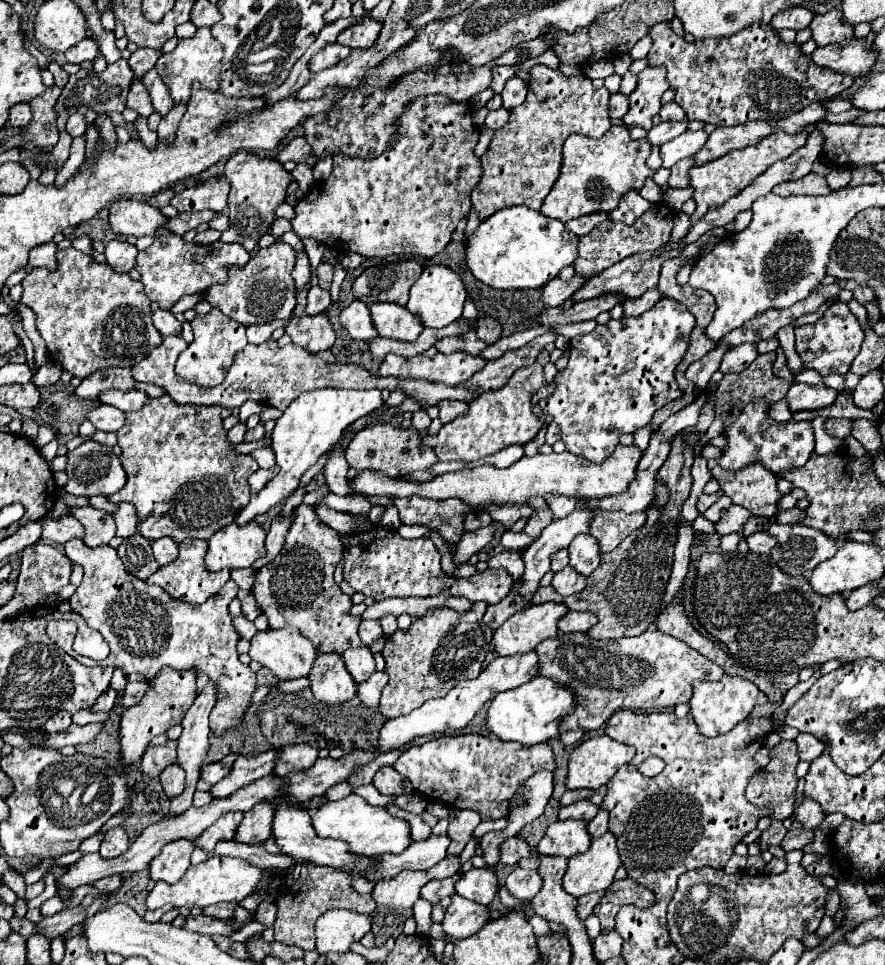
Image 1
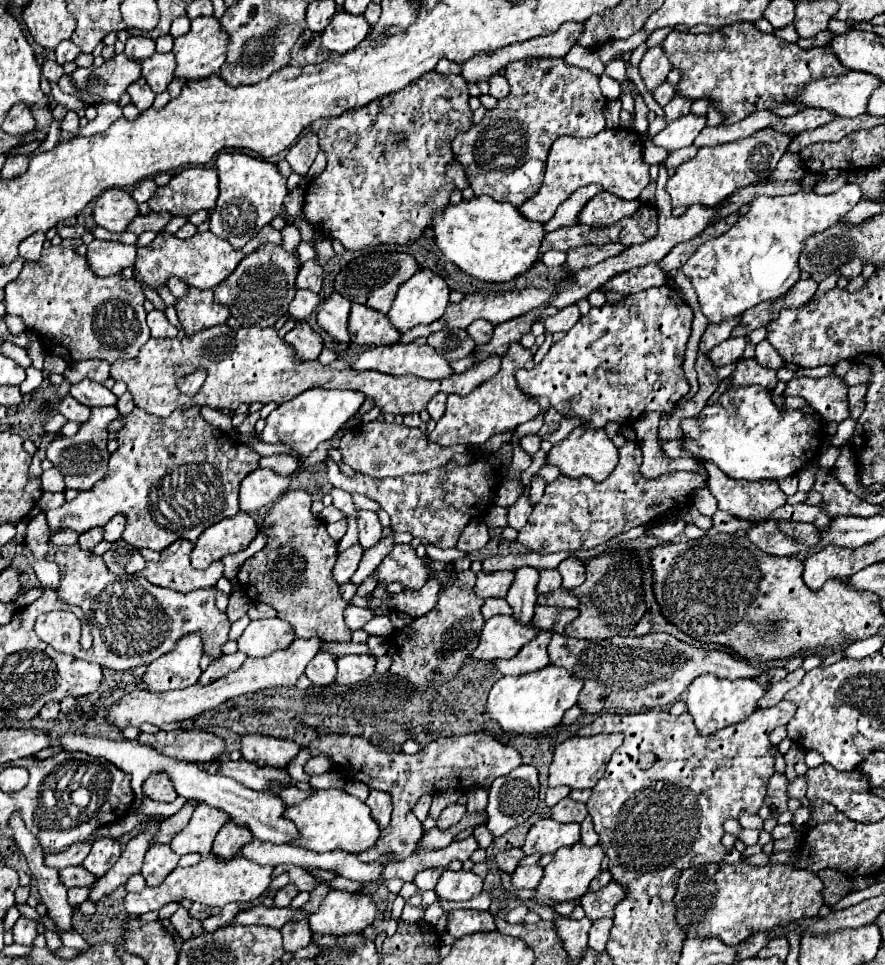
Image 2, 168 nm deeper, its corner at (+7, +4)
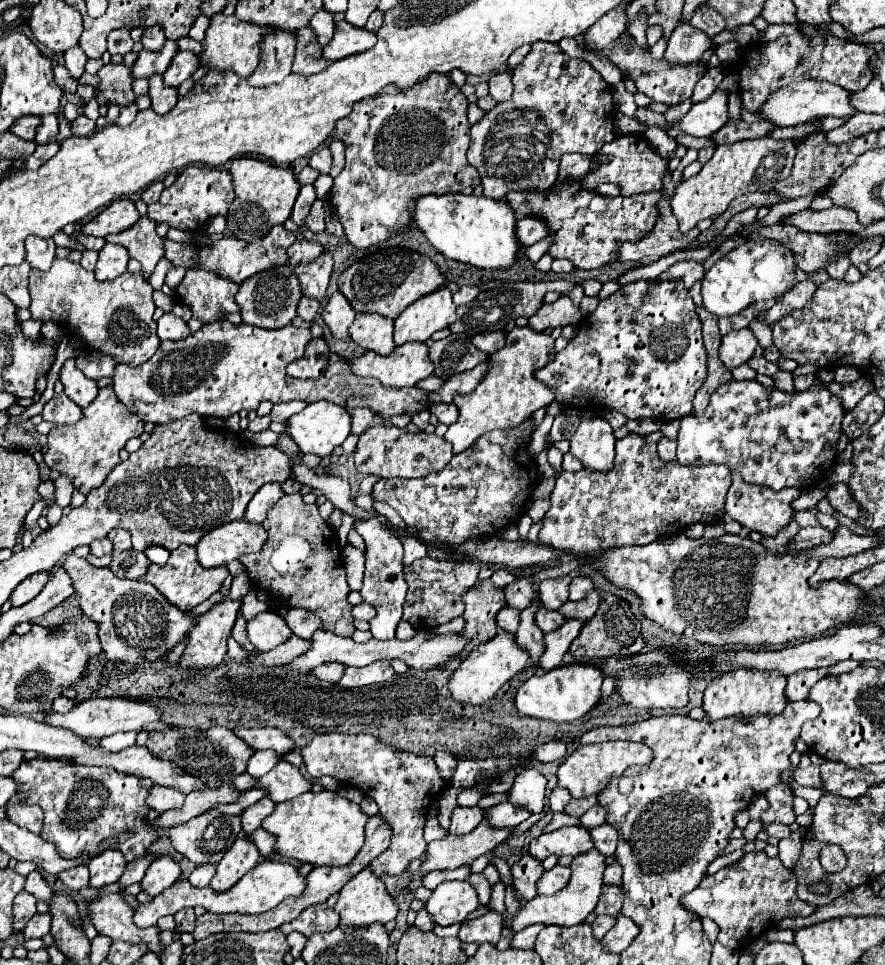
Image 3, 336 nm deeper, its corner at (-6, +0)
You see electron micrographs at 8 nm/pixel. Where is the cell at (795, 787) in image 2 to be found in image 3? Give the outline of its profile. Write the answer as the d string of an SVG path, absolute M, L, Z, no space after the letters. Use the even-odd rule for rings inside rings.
M811 764L807 768L797 768L793 774L793 780L801 786L811 786L817 788L821 784L821 776L819 776L819 766Z

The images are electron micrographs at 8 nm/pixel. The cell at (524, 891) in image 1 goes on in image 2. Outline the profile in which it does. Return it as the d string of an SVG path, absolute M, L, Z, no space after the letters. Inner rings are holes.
M518 866L516 872L512 872L512 876L510 876L512 886L514 886L514 890L524 890L524 888L534 890L536 884L540 884L542 874L544 874L544 870L538 866Z

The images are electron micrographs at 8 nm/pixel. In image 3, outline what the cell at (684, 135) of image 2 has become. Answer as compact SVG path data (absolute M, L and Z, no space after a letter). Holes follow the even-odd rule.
M715 90L709 98L703 102L693 104L689 114L681 118L681 124L677 128L670 128L667 133L671 138L676 138L679 134L691 134L691 136L711 136L719 128L725 126L729 120L729 110L727 110L727 92Z

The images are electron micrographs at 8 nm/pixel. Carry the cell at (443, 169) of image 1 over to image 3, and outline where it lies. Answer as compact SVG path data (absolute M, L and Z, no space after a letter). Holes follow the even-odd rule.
M431 74L427 80L415 84L413 88L409 90L393 90L391 86L387 88L387 92L383 96L377 96L377 98L367 98L367 100L361 100L353 106L353 112L351 116L343 118L337 122L337 128L335 128L335 138L339 138L345 148L347 148L347 162L345 162L345 168L343 172L335 178L335 184L329 192L329 200L333 202L335 206L335 214L339 216L341 224L343 224L343 230L345 230L345 236L347 240L355 246L355 248L369 248L377 242L383 242L399 232L403 232L407 228L407 222L413 218L413 202L417 196L423 196L423 194L455 194L455 192L463 192L467 186L477 186L479 184L479 174L473 166L467 164L467 148L469 148L469 120L467 120L467 98L461 94L461 90L447 78L447 76L441 76L441 74Z

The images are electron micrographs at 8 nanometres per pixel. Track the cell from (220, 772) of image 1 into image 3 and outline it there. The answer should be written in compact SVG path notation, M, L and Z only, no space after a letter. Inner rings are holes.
M281 760L271 772L267 772L265 776L259 778L257 786L265 788L267 796L273 802L285 802L285 800L291 800L291 798L295 798L299 794L309 792L313 782L303 778L299 768L295 768L289 762Z

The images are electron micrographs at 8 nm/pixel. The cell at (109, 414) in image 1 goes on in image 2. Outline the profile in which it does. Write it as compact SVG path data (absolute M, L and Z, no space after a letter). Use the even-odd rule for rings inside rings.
M72 396L62 398L58 412L64 414L68 420L76 420L76 422L86 422L92 416L92 408L80 404L78 400L72 400Z

